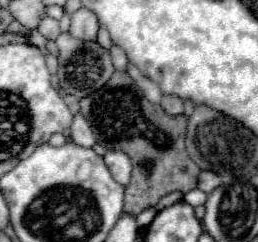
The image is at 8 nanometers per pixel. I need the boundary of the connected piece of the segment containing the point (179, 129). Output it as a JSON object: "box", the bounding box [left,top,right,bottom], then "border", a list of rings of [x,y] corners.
{"box":[80,71,200,215],"border":[[[114,71],[112,79],[94,91],[90,97],[80,99],[80,111],[92,125],[96,141],[106,149],[122,149],[132,159],[132,179],[126,187],[124,213],[138,215],[148,205],[156,205],[172,191],[188,193],[198,183],[200,167],[192,163],[184,149],[186,115],[168,115],[156,103],[140,95],[138,87],[124,71]]]}

